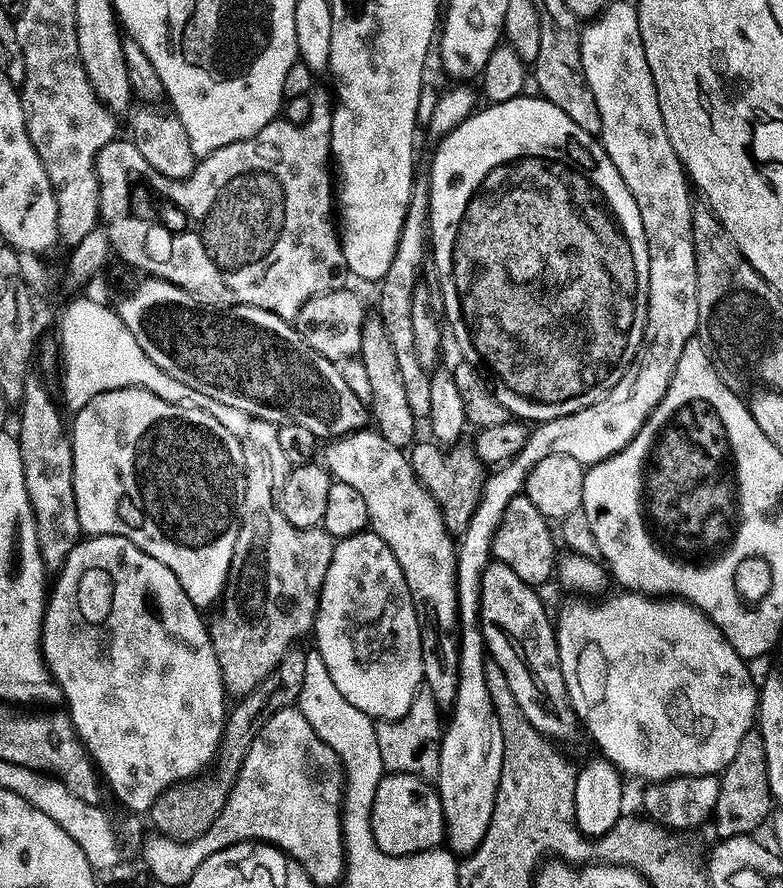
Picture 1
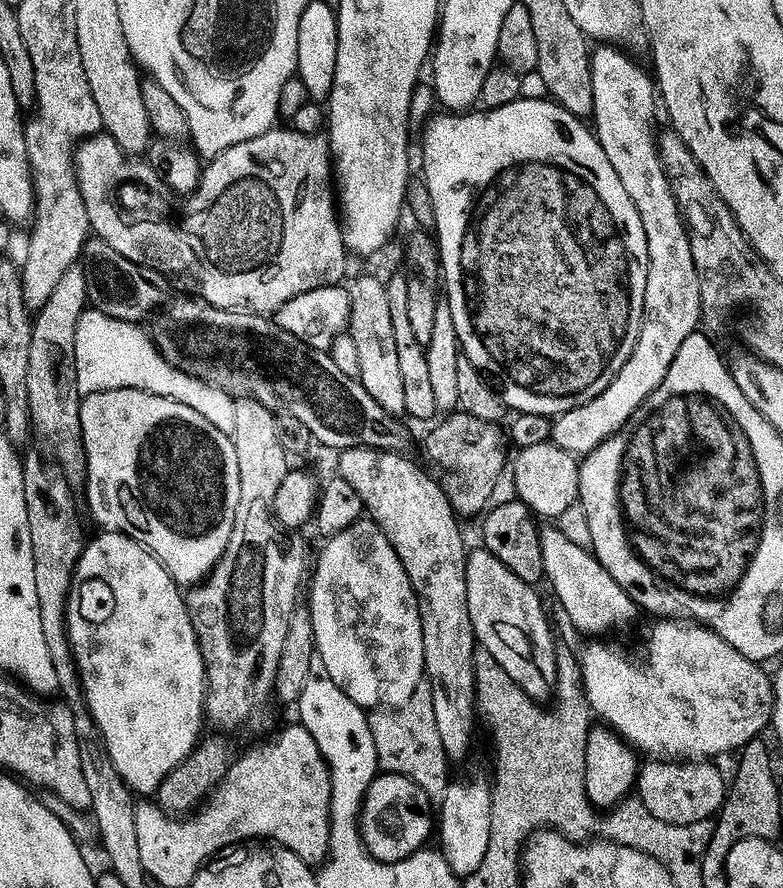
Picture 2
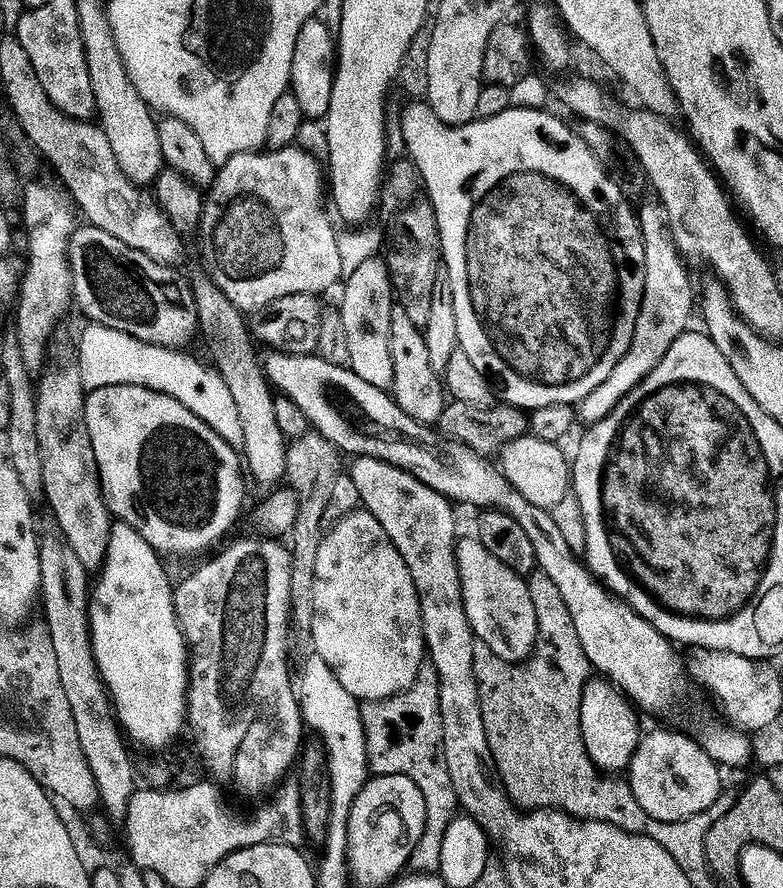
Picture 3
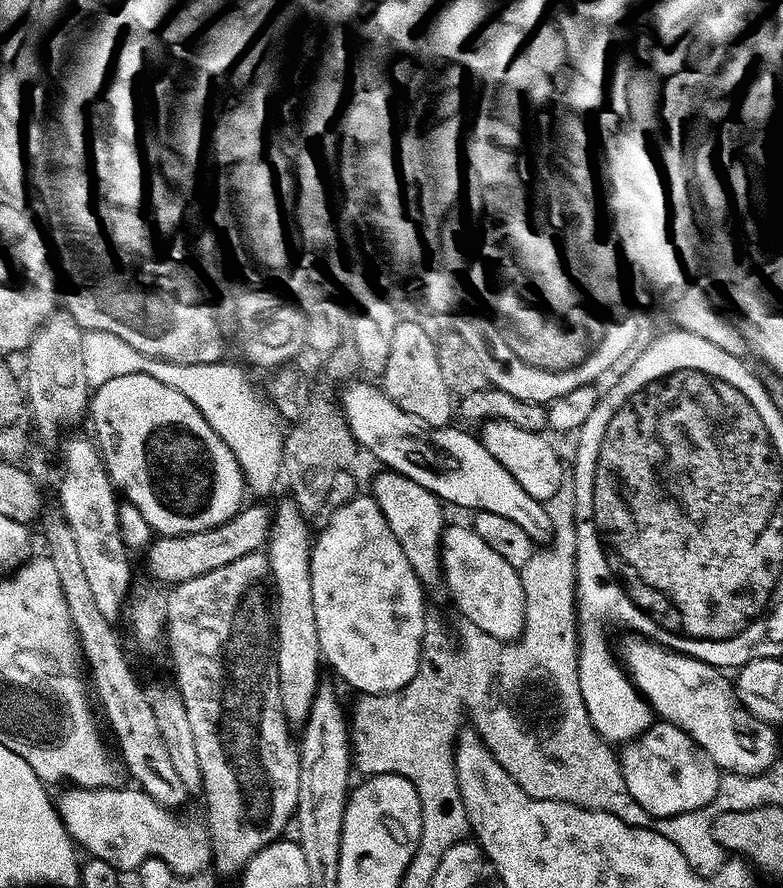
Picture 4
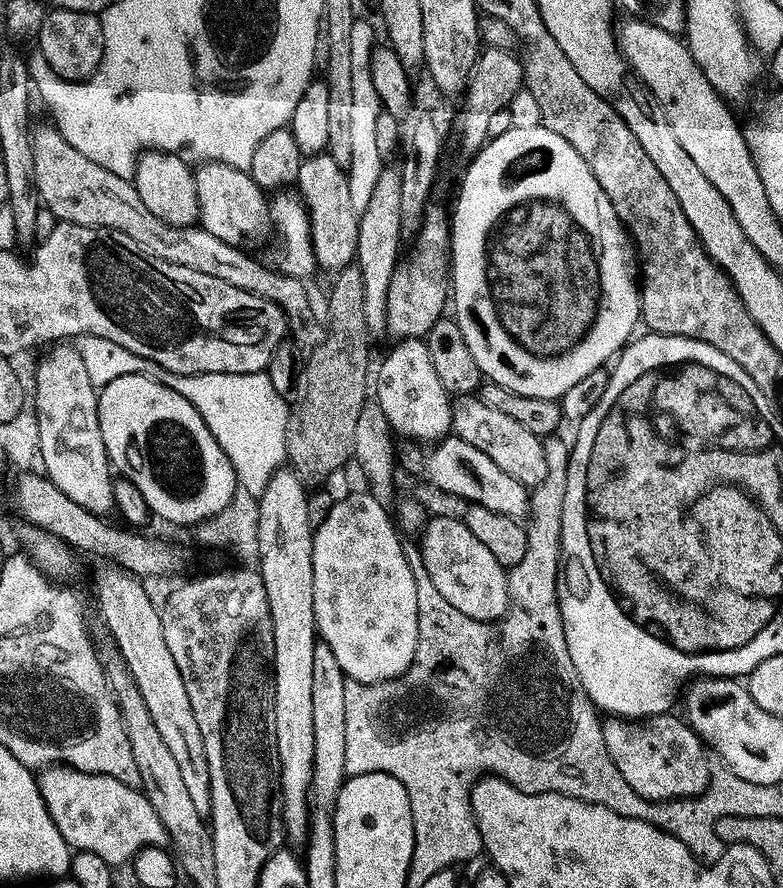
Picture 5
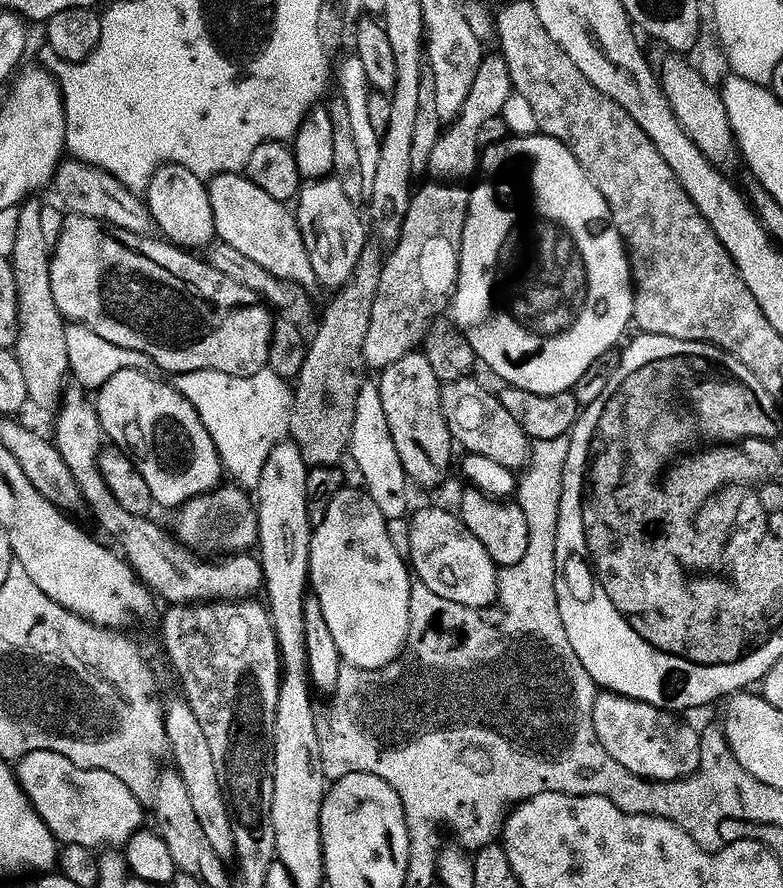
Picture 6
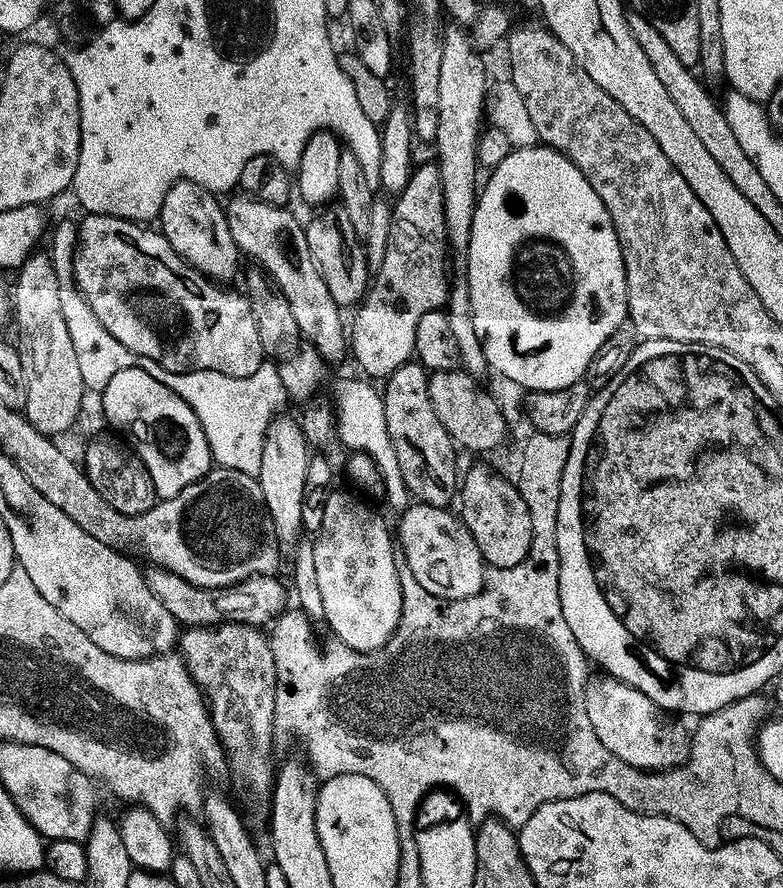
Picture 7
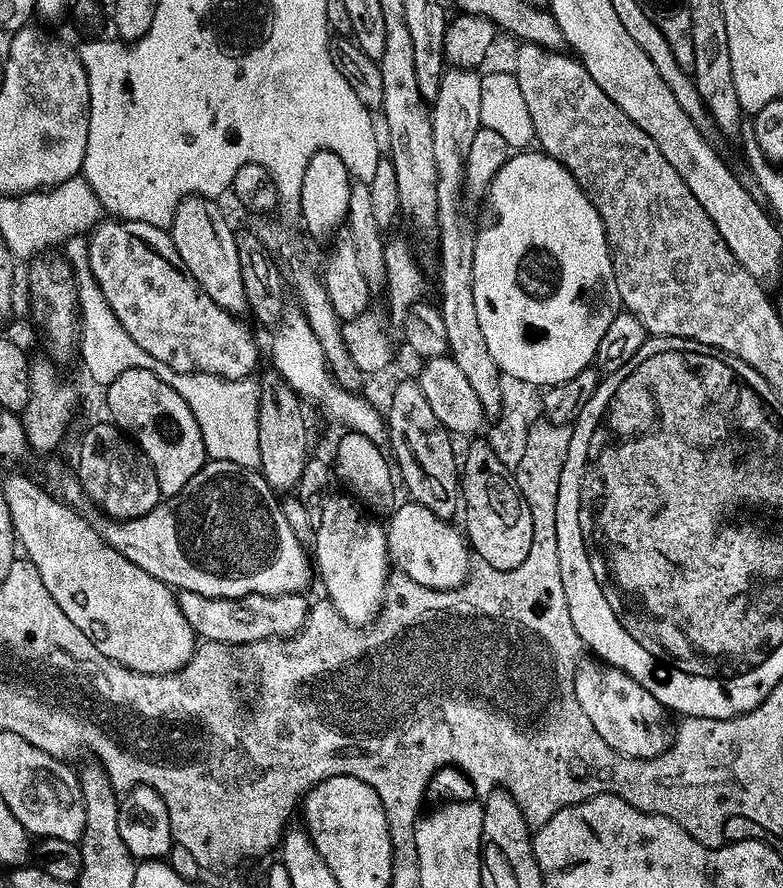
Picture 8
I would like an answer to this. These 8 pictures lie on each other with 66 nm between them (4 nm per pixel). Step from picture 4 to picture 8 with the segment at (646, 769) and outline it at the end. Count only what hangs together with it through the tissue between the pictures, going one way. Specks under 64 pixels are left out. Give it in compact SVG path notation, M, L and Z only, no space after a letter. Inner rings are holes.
M584 658L576 665L575 690L578 704L585 711L586 718L594 722L594 730L602 734L602 742L609 744L615 752L635 760L661 756L674 739L670 728L664 725L664 705L621 668L605 664L599 658L588 659L592 660Z

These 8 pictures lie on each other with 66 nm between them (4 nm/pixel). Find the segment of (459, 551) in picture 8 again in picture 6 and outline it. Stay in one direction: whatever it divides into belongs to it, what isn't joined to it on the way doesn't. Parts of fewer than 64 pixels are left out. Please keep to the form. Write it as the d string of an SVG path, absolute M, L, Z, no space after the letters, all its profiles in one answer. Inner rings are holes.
M420 508L411 513L408 524L408 552L406 548L406 556L410 561L411 571L414 573L415 579L421 580L426 586L430 586L430 590L434 590L434 594L442 594L442 598L450 598L450 602L458 602L462 606L470 606L471 608L486 608L490 604L496 603L496 578L498 575L498 565L490 558L490 554L486 554L486 546L482 546L482 542L478 542L478 538L474 538L474 534L470 534L470 530L463 522L460 521L459 515L455 511L447 512L444 508Z

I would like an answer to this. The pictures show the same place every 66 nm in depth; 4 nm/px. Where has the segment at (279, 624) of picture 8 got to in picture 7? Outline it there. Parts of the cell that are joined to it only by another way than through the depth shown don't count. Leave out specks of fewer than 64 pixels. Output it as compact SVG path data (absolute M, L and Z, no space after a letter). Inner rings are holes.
M149 567L146 575L150 590L158 600L170 610L177 625L202 628L217 624L250 624L253 626L271 625L285 615L284 607L290 600L290 592L271 576L251 576L241 584L231 584L229 588L203 588L178 578L178 574L167 572L165 568Z

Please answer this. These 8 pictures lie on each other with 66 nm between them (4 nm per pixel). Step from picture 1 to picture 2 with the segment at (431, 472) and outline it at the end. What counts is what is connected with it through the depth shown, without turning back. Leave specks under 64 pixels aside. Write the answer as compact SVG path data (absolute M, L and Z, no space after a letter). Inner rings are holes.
M463 410L451 411L442 420L441 424L431 425L432 433L424 440L424 452L430 463L444 471L439 473L438 479L457 517L483 513L493 499L492 491L500 476L496 464L504 460L505 433L504 436L500 433L499 423L474 418L474 414Z

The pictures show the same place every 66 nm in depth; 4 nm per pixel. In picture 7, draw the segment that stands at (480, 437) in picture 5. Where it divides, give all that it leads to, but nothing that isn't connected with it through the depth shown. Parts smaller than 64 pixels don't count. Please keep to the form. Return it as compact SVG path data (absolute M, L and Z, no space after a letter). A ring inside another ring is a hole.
M465 370L454 372L433 372L428 377L430 382L430 400L434 402L434 414L438 414L438 422L446 426L446 430L452 436L453 441L461 449L469 448L472 452L492 452L500 443L509 439L507 422L503 418L503 412L492 393L475 375Z

